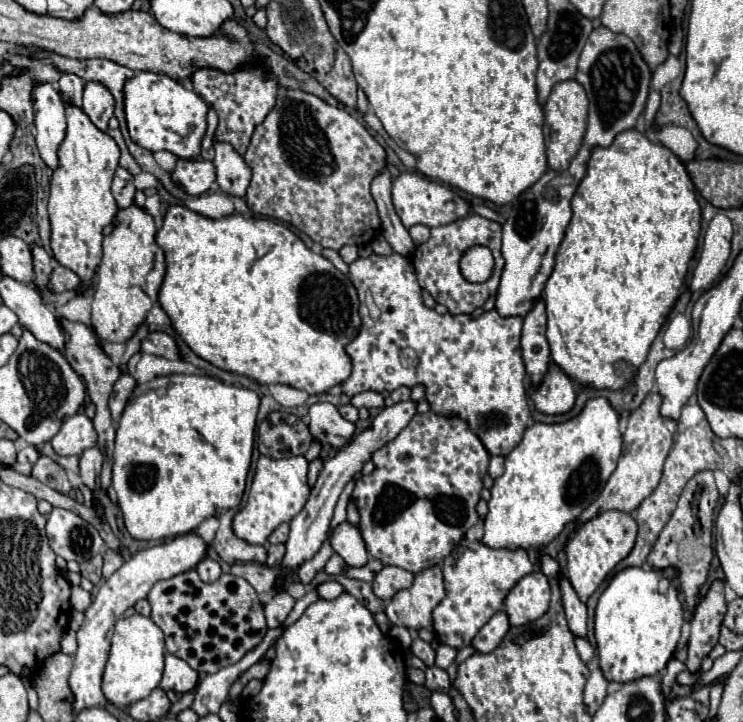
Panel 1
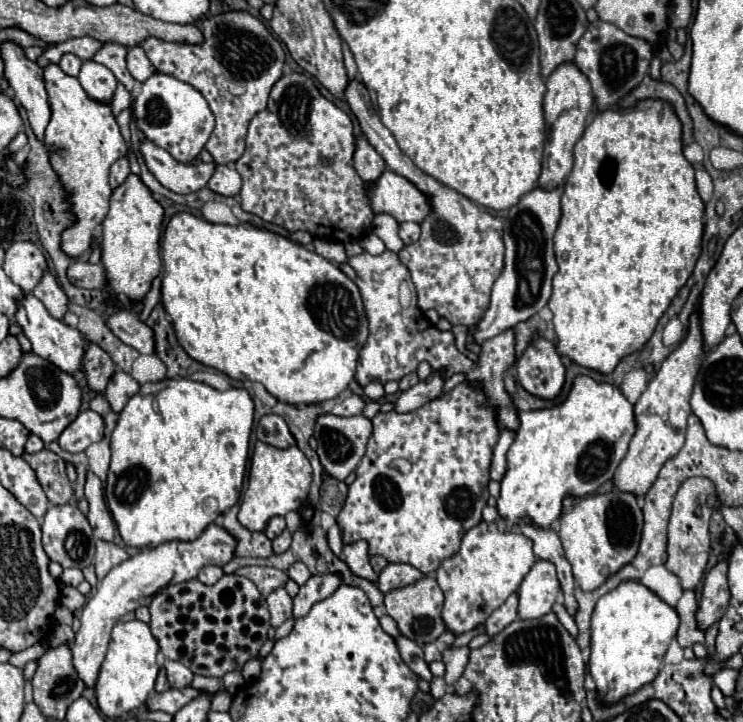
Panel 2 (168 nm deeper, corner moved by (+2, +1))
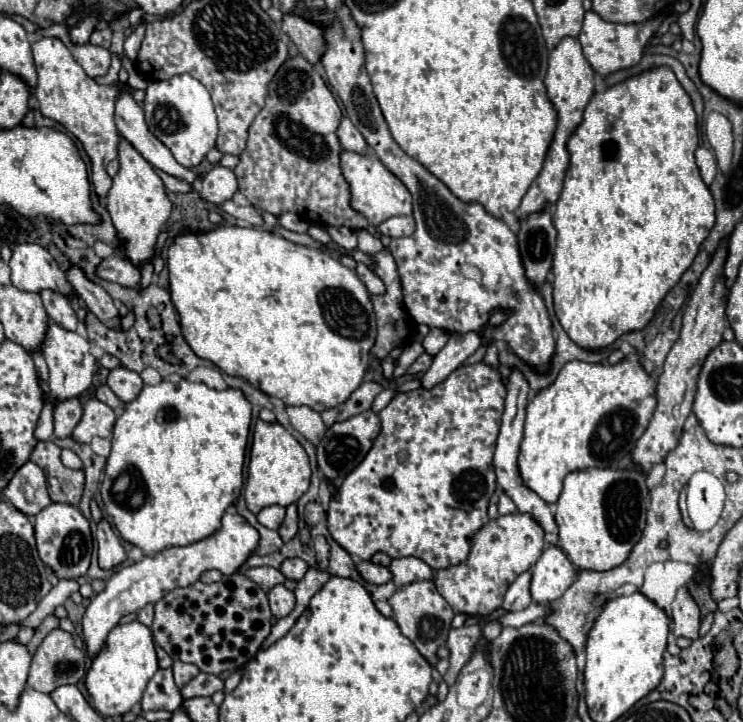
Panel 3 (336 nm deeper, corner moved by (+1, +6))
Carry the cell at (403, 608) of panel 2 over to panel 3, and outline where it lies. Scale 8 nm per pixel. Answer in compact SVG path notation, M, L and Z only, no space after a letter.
M419 580L419 582L407 584L389 598L389 604L393 608L393 618L399 624L401 632L415 644L415 648L425 656L425 660L431 666L435 666L439 660L437 650L439 646L445 644L451 628L451 620L455 616L451 606L445 602L445 598L439 596L439 592L435 590L435 584L431 580Z

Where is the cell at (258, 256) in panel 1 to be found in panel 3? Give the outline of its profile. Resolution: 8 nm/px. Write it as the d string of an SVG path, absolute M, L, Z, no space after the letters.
M219 226L207 234L191 234L191 232L179 234L167 252L167 262L169 262L171 298L181 316L181 332L199 358L213 362L219 370L223 370L229 376L245 378L247 382L251 382L255 388L259 388L267 396L275 396L275 398L283 400L285 406L309 406L311 410L317 410L317 412L323 412L323 410L335 408L337 404L343 404L353 394L353 390L357 390L361 386L363 376L369 368L369 354L371 354L371 348L377 338L375 312L373 312L371 296L369 296L365 284L359 280L359 276L353 270L345 268L331 254L317 250L317 248L293 244L273 232L241 228L241 226Z

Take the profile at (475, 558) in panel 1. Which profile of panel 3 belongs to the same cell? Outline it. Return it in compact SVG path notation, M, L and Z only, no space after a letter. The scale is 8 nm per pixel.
M515 512L499 516L497 520L489 520L475 534L467 562L437 570L433 582L439 594L449 602L453 612L489 614L503 604L507 586L539 560L543 548L543 530L539 530L539 524L529 514Z

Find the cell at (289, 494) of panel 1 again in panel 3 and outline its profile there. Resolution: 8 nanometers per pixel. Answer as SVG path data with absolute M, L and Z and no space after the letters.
M257 420L251 444L251 460L249 460L249 476L245 486L245 502L253 514L267 506L289 506L297 502L309 486L311 466L303 446L279 424L279 422L263 422Z

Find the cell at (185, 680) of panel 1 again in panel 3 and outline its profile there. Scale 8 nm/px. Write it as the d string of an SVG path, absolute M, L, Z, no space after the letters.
M175 662L173 664L173 674L175 674L175 684L183 688L191 678L199 674L199 668L195 664L185 664L185 662Z

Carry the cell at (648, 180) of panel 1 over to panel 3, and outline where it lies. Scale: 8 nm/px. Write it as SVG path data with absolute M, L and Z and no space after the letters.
M667 66L659 68L649 68L637 76L631 76L605 92L595 92L593 98L589 100L583 122L575 128L567 142L567 152L569 152L569 166L565 172L565 182L563 182L563 192L561 198L555 204L553 212L553 224L557 230L557 248L553 256L553 266L551 272L555 276L553 280L553 298L555 298L555 314L563 326L563 330L569 334L569 338L587 348L587 350L599 350L609 344L613 344L621 334L631 332L631 330L641 330L649 324L649 320L655 314L655 308L659 302L665 298L665 294L679 282L681 274L693 264L693 258L699 252L701 242L707 238L709 230L715 224L715 206L711 192L707 184L701 180L699 168L695 164L695 150L699 146L699 134L697 134L697 114L693 110L689 94L683 90L679 80L675 78L673 70Z

